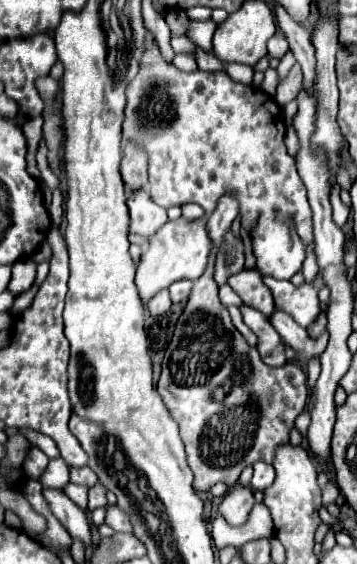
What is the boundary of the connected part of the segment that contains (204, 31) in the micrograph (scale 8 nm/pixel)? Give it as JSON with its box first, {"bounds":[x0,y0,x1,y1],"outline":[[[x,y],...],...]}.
{"bounds":[186,20,216,54],"outline":[[[212,20],[206,21],[189,21],[186,26],[187,36],[190,36],[190,40],[200,46],[204,52],[212,54],[210,52],[210,40],[212,40],[212,34],[216,30],[216,24]]]}

